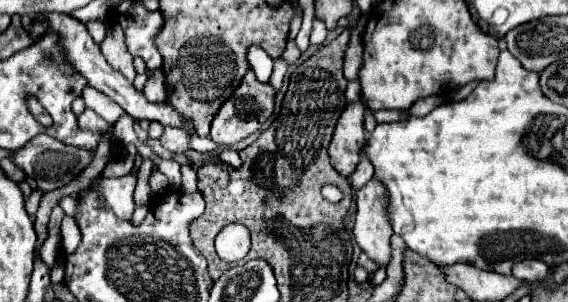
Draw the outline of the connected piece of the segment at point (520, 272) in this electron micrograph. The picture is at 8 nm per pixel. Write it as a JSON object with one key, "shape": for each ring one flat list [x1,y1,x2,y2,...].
{"shape":[[523,260,519,264,513,266,513,276,525,282,535,282,535,280,543,280,549,272,549,266,539,262,539,260]]}

